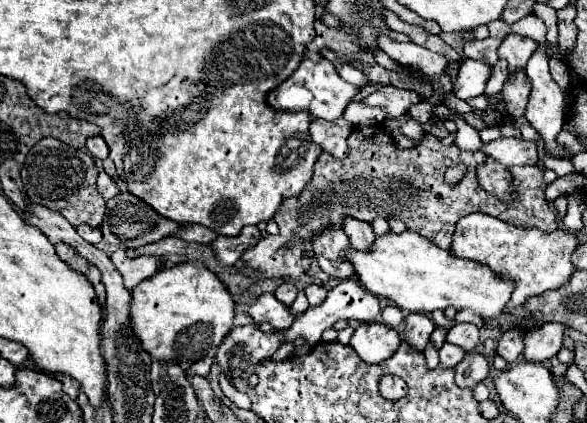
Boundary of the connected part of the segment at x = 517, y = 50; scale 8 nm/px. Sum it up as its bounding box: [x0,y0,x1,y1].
[499,33,539,71]

